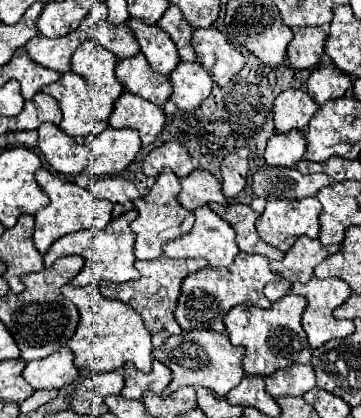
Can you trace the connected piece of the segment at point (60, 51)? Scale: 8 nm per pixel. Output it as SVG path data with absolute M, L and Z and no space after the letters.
M78 28L70 32L68 36L62 38L46 38L46 36L36 36L26 42L26 52L28 56L46 68L58 70L58 72L68 72L70 70L70 58L74 50L82 44L84 40L84 28Z

